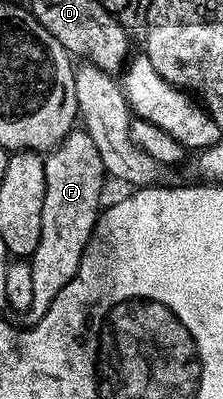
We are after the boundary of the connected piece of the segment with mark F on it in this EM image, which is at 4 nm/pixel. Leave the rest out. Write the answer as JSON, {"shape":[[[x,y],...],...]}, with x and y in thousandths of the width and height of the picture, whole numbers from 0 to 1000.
{"shape":[[[327,321],[265,363],[197,393],[206,499],[188,509],[188,589],[161,632],[135,647],[152,739],[139,772],[211,774],[251,734],[341,692],[377,624],[457,531],[448,481],[466,474],[475,431],[417,348],[372,321]]]}

